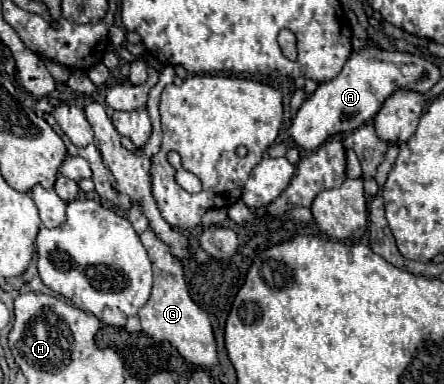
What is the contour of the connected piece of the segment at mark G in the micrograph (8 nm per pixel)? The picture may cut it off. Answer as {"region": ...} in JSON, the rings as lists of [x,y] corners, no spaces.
{"region":[[[147,229],[141,233],[141,243],[147,249],[149,259],[153,259],[153,291],[145,307],[139,311],[141,329],[153,337],[155,341],[169,341],[183,359],[187,359],[193,365],[201,367],[213,367],[217,365],[217,345],[213,337],[213,329],[209,323],[207,313],[193,303],[193,299],[187,293],[187,283],[183,275],[183,263],[179,257],[175,257],[153,229]]]}

